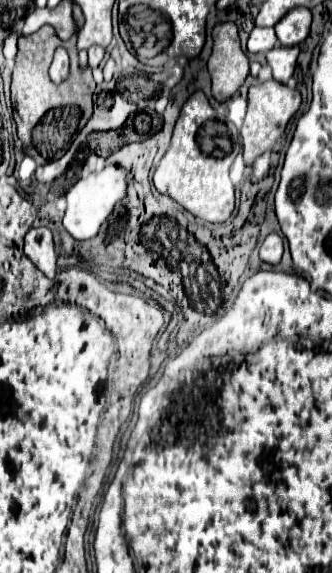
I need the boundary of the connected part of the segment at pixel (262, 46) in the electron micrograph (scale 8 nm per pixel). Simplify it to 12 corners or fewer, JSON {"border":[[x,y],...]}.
{"border":[[255,27],[247,41],[249,53],[267,53],[277,45],[275,31]]}

